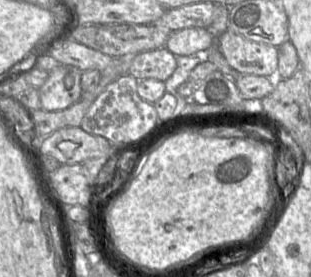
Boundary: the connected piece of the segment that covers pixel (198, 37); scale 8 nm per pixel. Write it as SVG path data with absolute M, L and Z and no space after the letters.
M190 27L173 31L165 47L175 56L188 56L208 50L213 43L214 37L208 28Z

